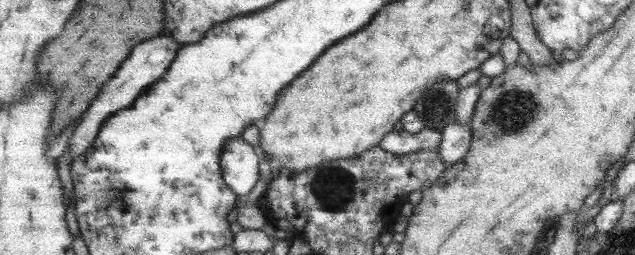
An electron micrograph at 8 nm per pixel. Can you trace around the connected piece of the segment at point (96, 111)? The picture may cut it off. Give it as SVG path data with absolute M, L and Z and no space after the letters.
M163 35L134 46L129 58L125 59L122 67L118 69L118 73L106 83L104 89L100 90L100 95L96 97L94 103L88 107L88 111L77 123L73 136L69 141L70 154L76 157L76 155L88 152L98 140L98 135L100 135L106 120L118 111L127 111L141 97L144 90L163 79L180 47L182 47L182 44L175 39Z

